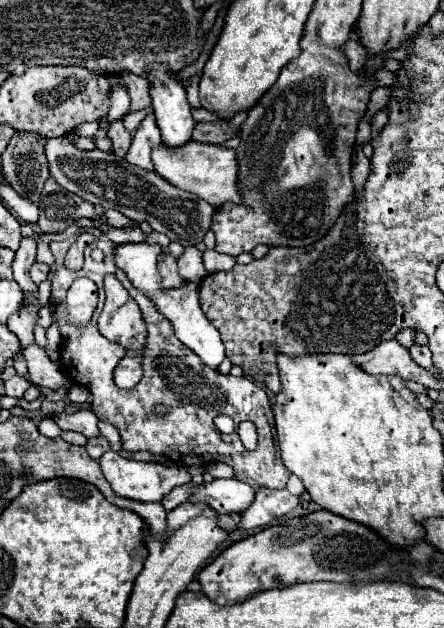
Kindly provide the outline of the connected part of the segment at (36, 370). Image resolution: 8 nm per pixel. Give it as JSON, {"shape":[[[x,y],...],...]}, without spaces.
{"shape":[[[38,344],[22,348],[22,356],[28,362],[28,378],[40,388],[58,390],[60,386],[72,386],[72,382],[62,374],[62,370],[46,356]]]}

